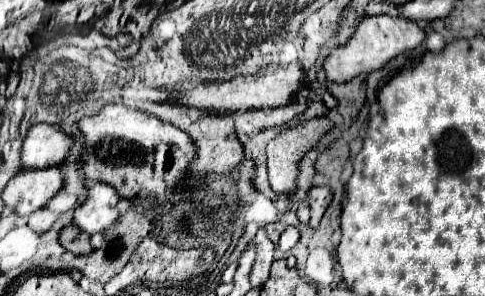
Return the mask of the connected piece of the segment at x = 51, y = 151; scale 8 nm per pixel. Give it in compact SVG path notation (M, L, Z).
M37 124L23 142L23 168L59 166L73 146L73 138L55 124Z

